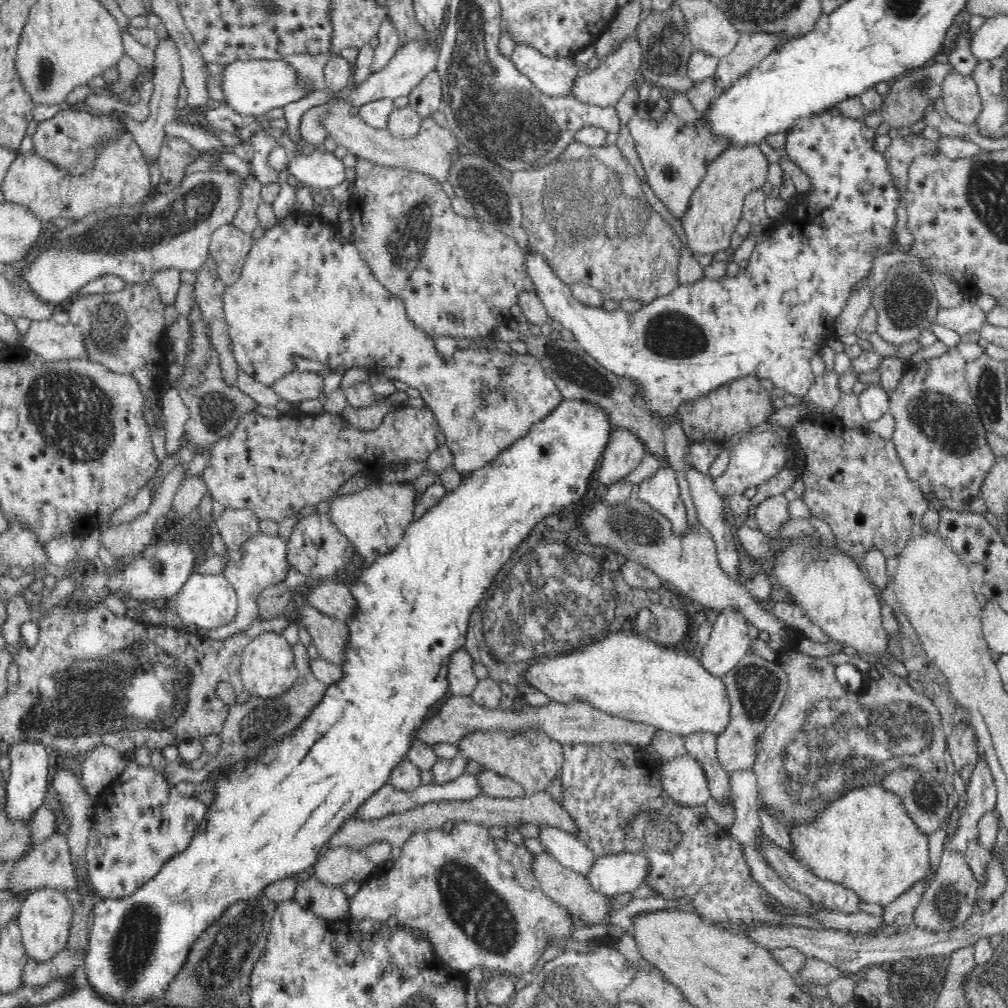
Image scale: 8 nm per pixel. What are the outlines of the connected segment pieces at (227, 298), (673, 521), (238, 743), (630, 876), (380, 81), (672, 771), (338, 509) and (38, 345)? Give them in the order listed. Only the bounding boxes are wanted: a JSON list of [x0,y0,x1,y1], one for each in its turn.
[[223,212,564,477],[632,464,689,538],[202,642,327,776],[586,853,648,897],[348,41,439,110],[662,754,711,807],[328,483,414,564],[18,319,88,361]]

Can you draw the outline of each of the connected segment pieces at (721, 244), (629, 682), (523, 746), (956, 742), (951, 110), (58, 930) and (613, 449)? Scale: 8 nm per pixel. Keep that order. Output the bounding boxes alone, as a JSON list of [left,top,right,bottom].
[[681,146,770,255],[522,633,730,740],[459,731,564,794],[947,723,979,785],[940,69,982,124],[17,889,72,963],[598,427,650,484]]

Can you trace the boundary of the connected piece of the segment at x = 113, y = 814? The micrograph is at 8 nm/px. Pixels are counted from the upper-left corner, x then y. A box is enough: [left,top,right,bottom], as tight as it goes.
[87,763,209,900]

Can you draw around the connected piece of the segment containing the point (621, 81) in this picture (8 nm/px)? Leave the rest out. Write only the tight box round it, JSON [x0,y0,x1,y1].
[573,36,642,108]

